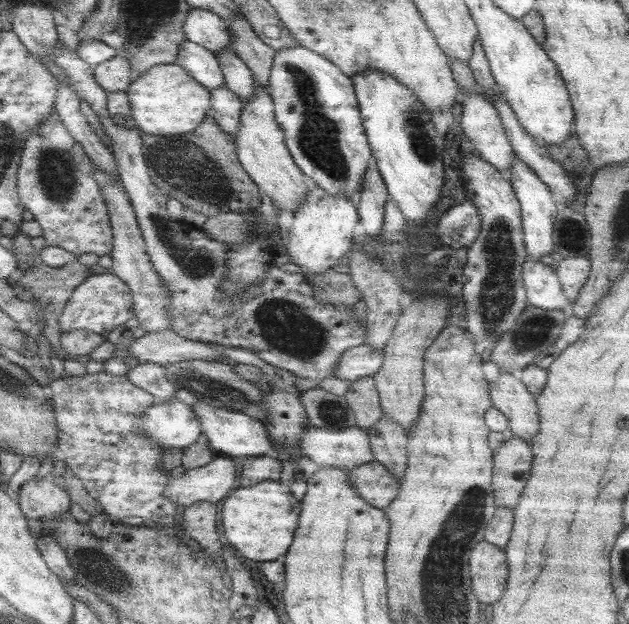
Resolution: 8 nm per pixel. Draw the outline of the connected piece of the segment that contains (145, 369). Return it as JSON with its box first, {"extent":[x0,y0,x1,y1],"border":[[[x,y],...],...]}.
{"extent":[126,362,178,404],"border":[[[152,362],[134,364],[132,370],[126,374],[126,380],[132,386],[150,392],[154,396],[154,404],[168,402],[178,392],[178,388],[174,388],[174,384],[170,384],[170,380],[166,378],[166,370]]]}

